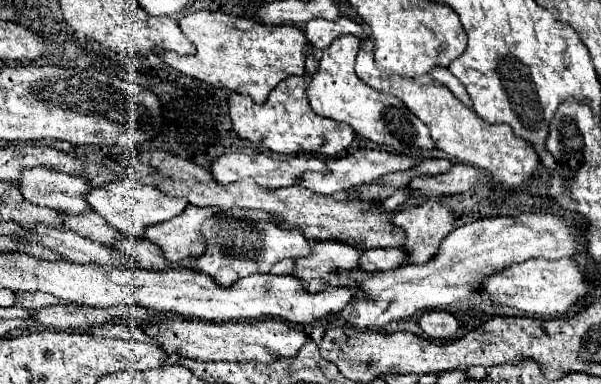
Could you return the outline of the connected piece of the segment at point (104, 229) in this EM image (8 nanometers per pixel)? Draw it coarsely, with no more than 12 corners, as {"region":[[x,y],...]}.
{"region":[[92,209],[64,217],[64,227],[112,245],[112,227]]}

